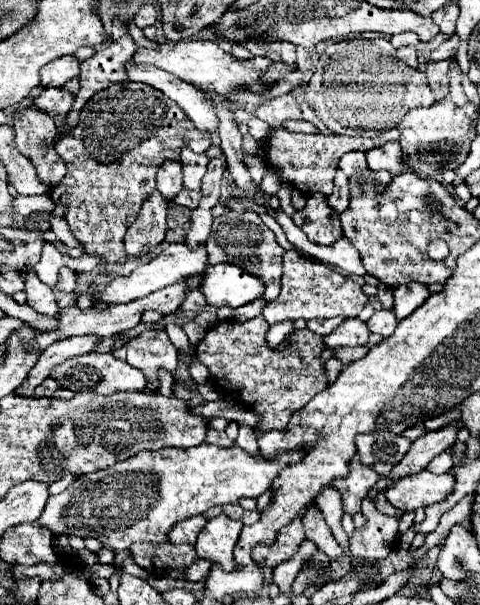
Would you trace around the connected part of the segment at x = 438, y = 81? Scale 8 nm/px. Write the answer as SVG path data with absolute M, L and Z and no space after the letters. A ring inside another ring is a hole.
M450 61L430 63L428 69L426 69L428 85L430 85L430 91L434 93L434 99L436 99L436 102L444 99L444 97L448 95L448 85L450 85L448 71L450 71Z

